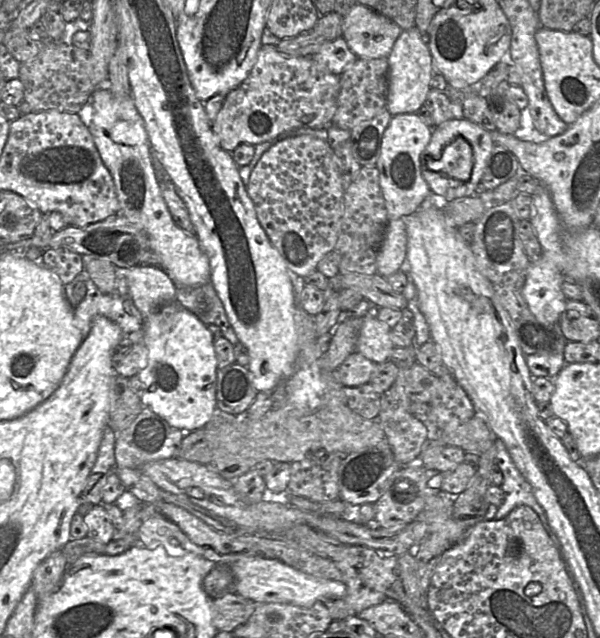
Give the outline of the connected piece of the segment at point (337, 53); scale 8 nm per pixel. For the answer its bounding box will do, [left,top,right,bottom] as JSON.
[312,37,357,75]

